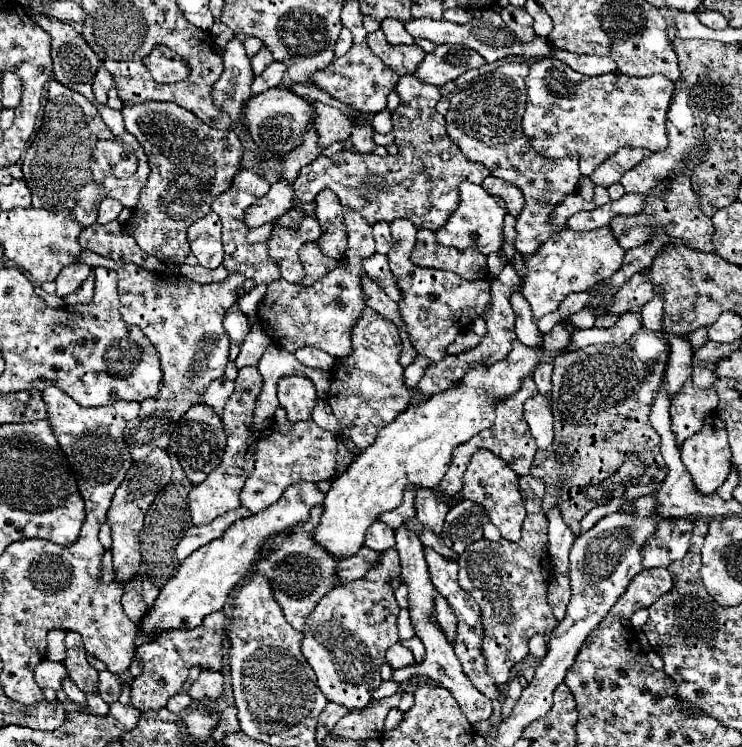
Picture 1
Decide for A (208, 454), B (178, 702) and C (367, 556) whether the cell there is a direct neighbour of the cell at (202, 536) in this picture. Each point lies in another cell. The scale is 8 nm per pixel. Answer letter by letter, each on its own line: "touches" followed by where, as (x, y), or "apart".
A: apart
B: apart
C: apart

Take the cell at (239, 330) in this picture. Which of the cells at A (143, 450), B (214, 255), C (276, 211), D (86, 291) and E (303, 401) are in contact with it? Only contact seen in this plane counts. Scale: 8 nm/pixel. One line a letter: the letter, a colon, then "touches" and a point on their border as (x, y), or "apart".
A: touches (223, 323)
B: apart
C: apart
D: apart
E: apart

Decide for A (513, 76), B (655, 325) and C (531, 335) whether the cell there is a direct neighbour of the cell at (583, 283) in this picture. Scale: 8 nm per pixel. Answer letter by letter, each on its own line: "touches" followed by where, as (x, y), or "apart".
A: touches (540, 245)
B: apart
C: touches (527, 303)

